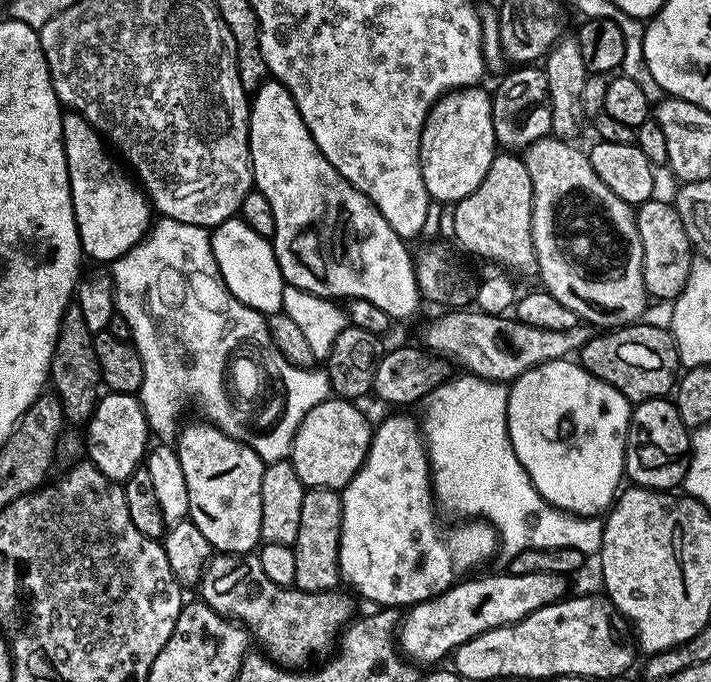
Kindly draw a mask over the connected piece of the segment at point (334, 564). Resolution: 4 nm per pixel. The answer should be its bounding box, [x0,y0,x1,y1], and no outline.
[294,488,342,592]

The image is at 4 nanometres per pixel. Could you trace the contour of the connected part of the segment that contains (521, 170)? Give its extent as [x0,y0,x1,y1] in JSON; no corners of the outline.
[454,151,537,272]

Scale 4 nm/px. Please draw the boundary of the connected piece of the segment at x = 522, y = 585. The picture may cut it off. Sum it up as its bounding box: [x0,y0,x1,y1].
[398,570,570,666]

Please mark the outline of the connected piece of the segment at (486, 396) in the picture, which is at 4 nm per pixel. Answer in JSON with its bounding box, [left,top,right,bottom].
[422,374,604,558]

